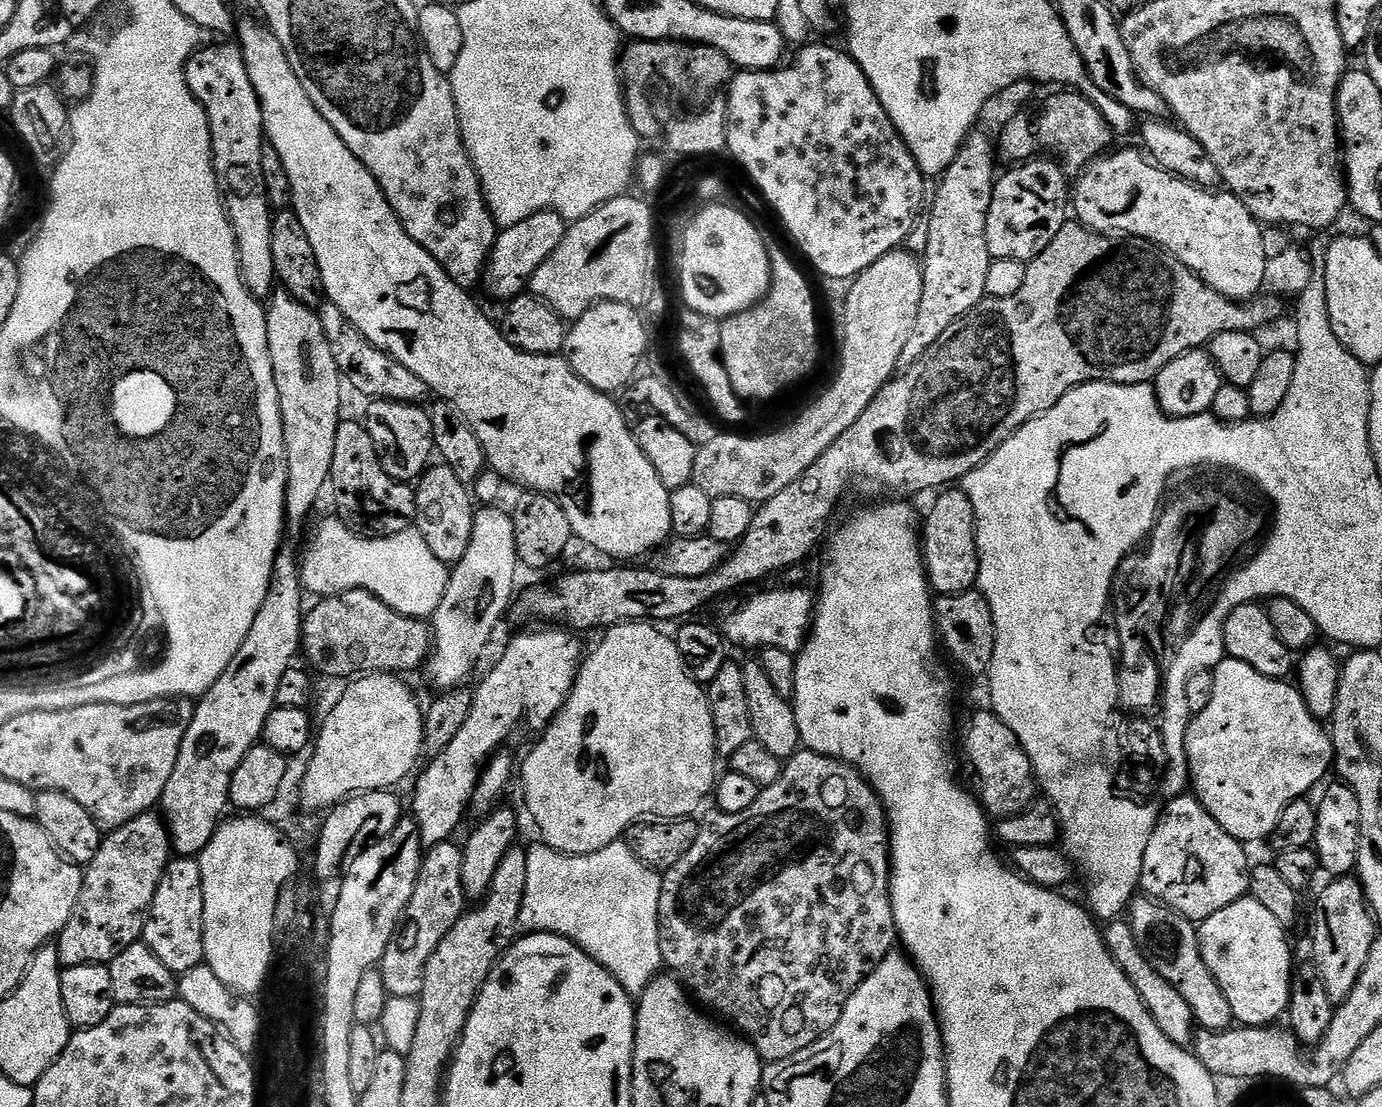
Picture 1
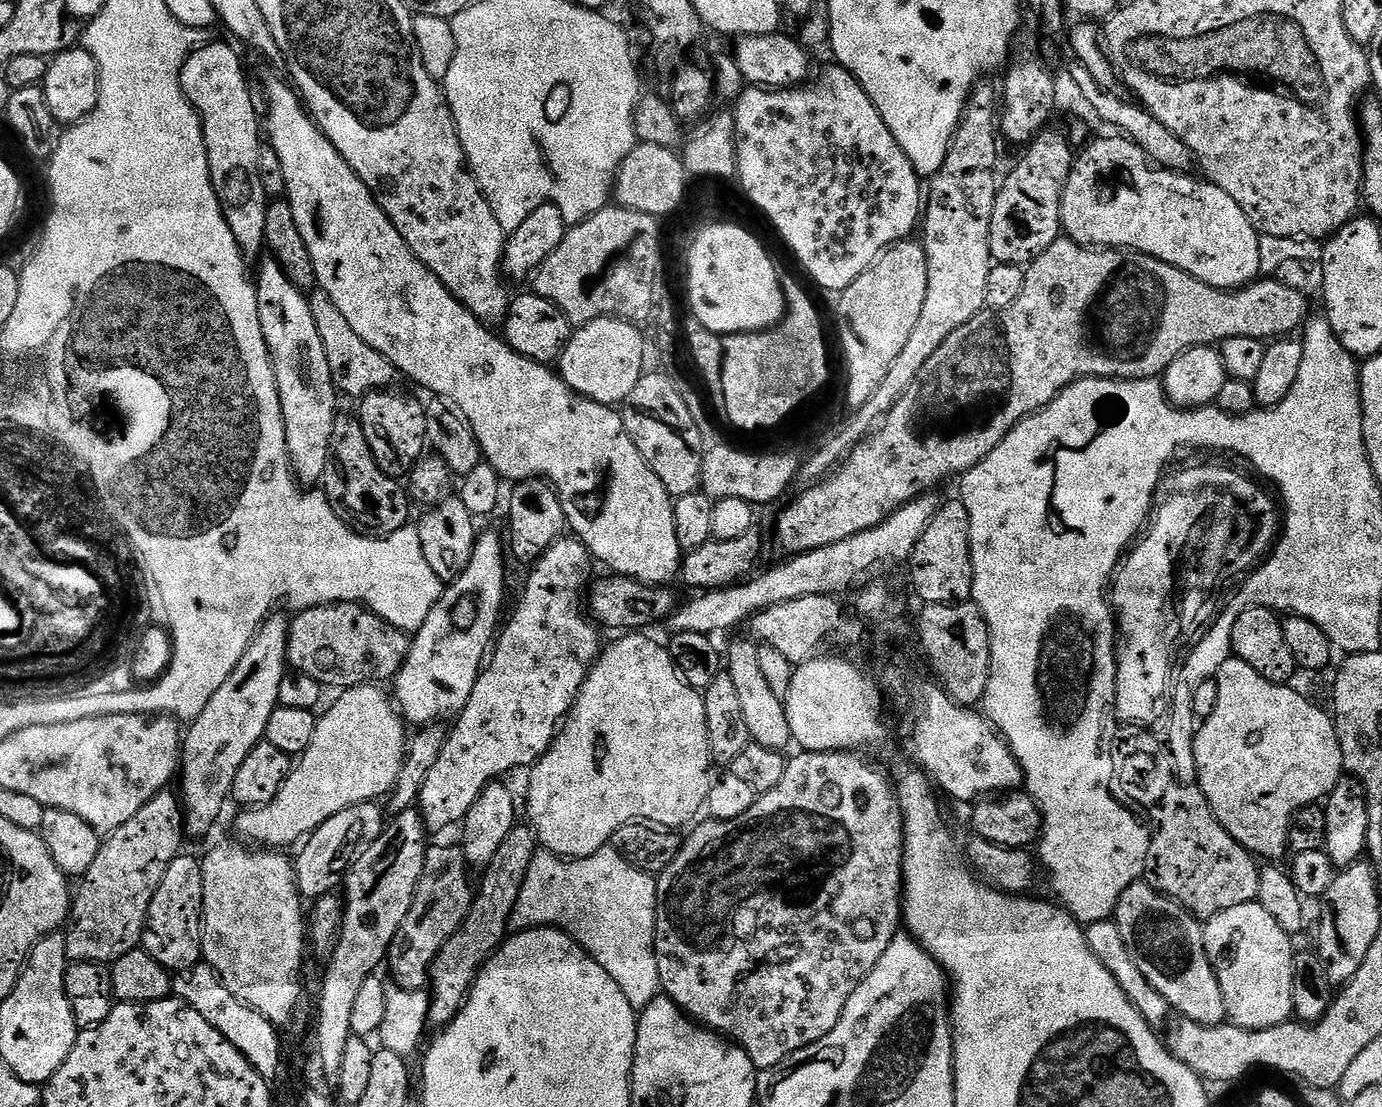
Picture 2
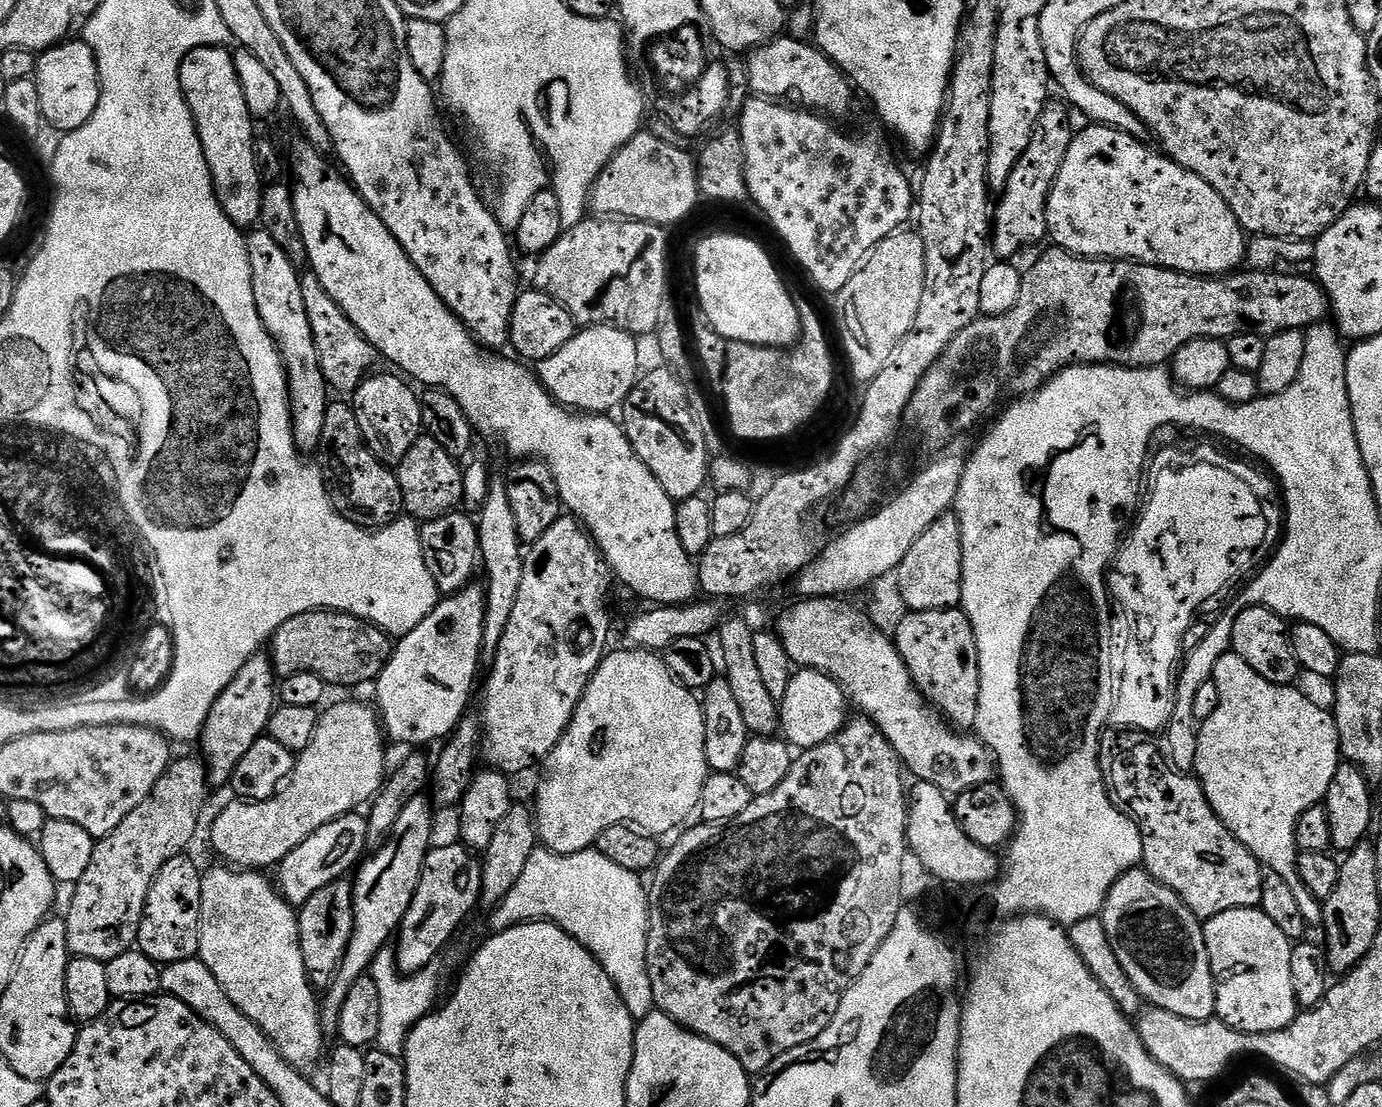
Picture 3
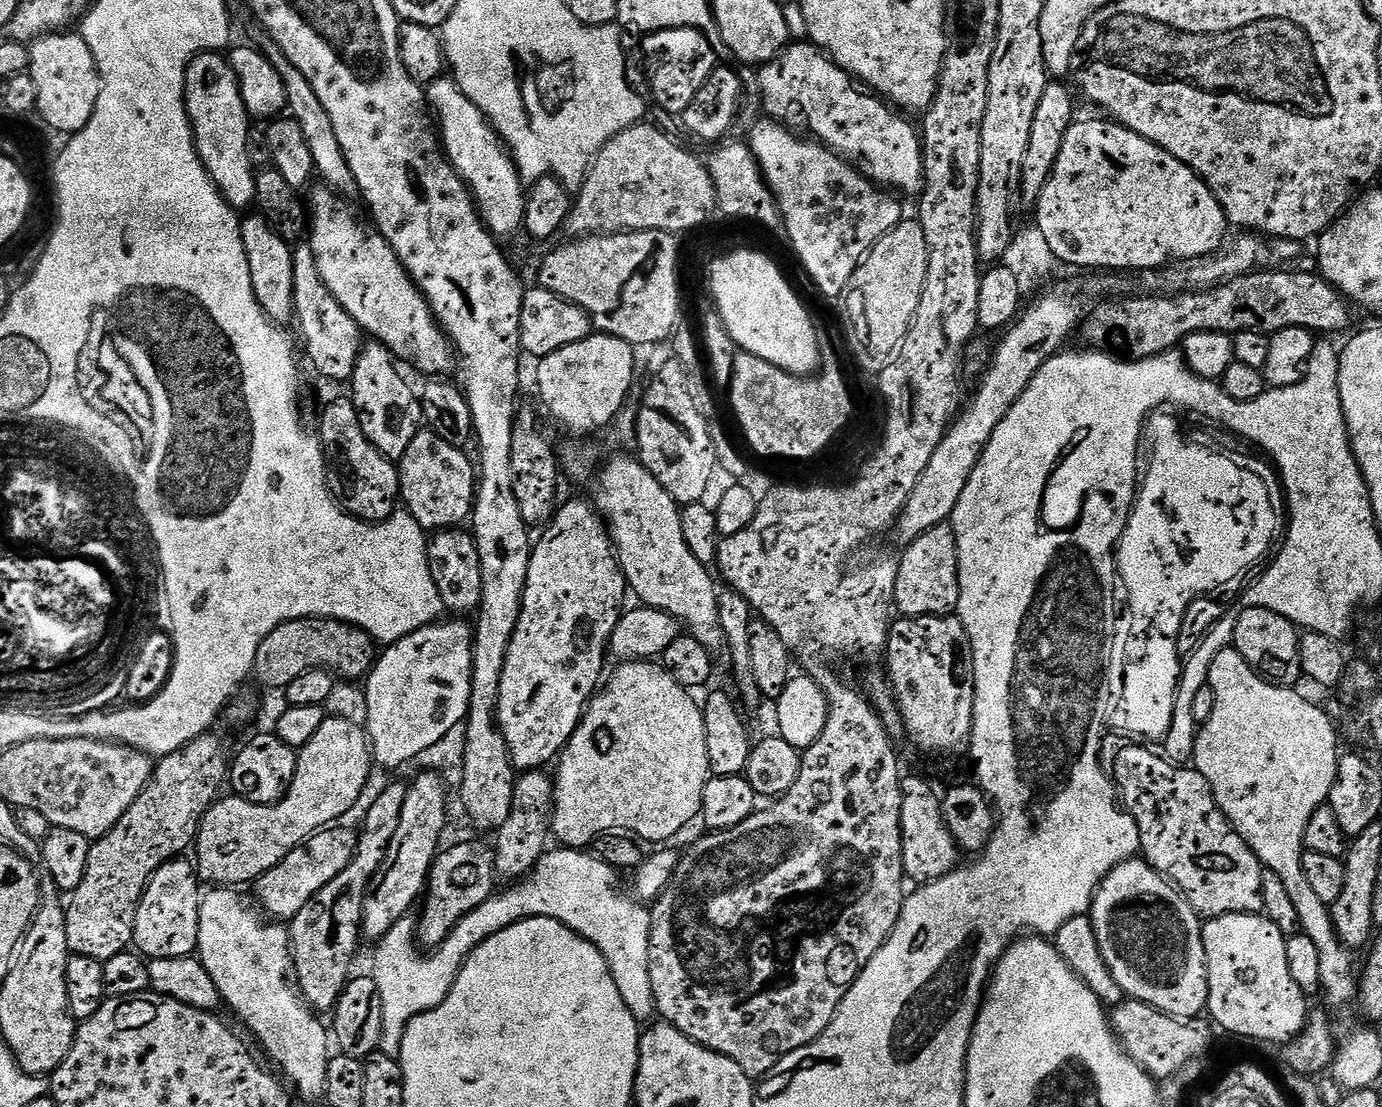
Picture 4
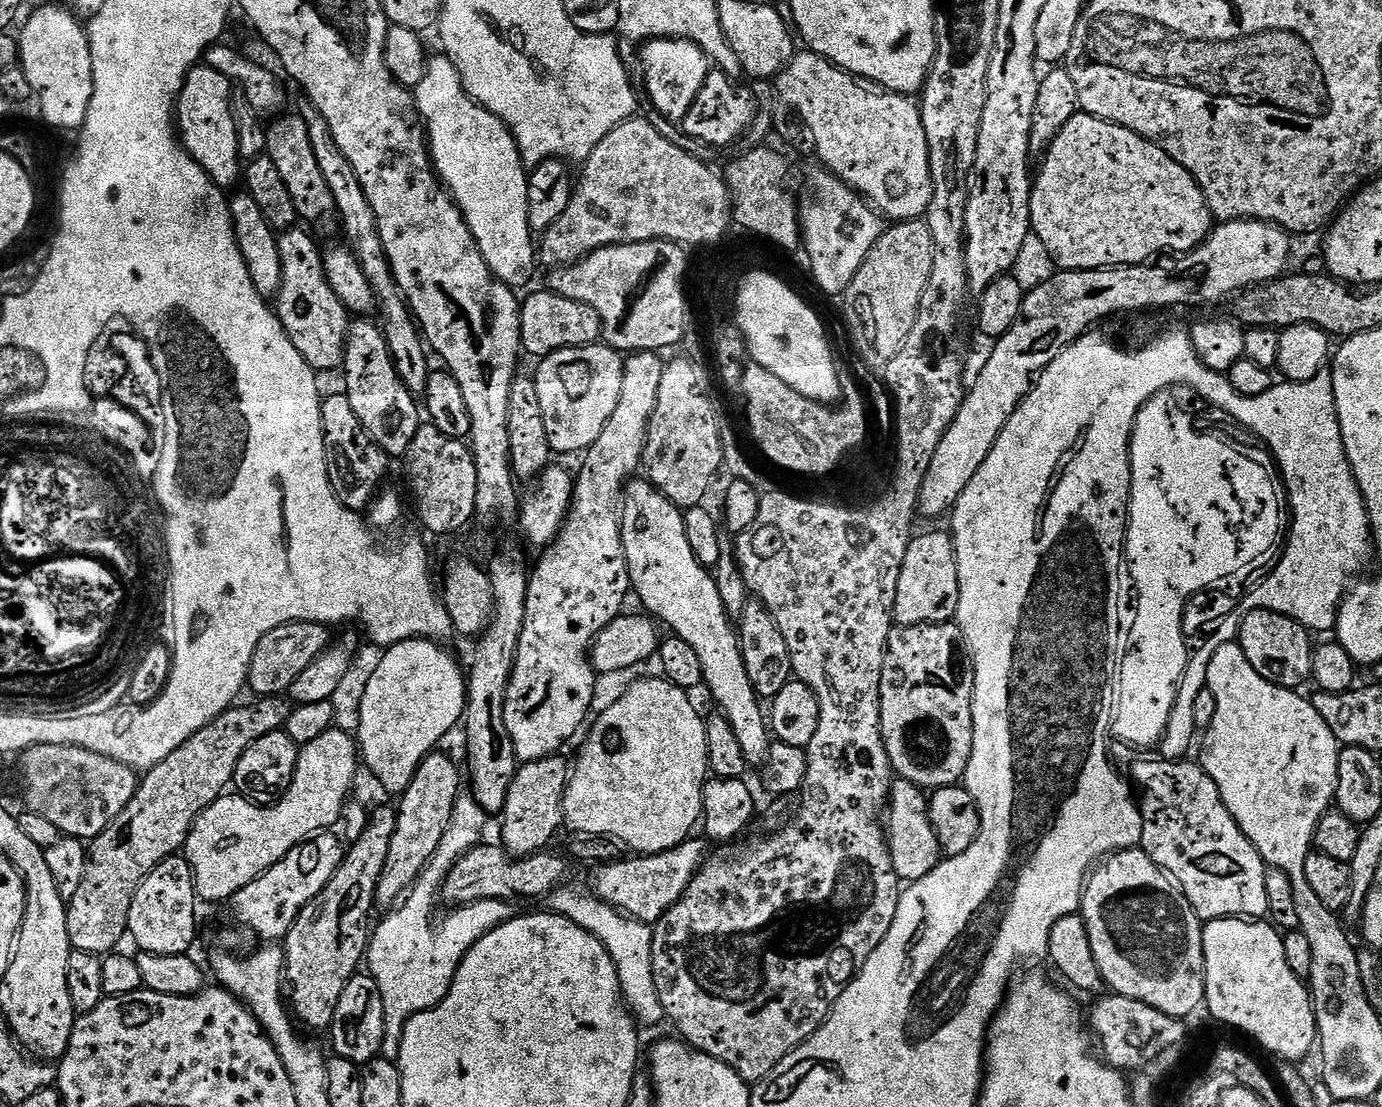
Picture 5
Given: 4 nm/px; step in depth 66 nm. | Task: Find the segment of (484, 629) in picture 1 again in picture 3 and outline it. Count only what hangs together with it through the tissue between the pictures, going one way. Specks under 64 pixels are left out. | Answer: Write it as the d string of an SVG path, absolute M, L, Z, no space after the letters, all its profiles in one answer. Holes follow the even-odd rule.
M473 582L461 592L445 596L414 630L395 641L392 656L374 682L375 707L389 741L432 744L451 737L465 719L472 683L482 665L485 589Z

